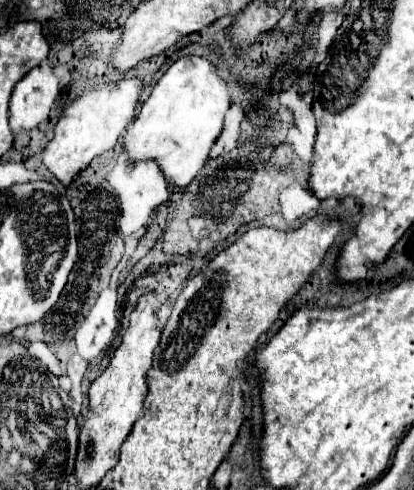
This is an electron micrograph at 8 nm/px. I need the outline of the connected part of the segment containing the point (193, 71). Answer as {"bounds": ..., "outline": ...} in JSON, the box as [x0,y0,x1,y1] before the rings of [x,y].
{"bounds":[124,57,230,187],"outline":[[[180,57],[156,83],[140,115],[128,127],[124,149],[130,161],[154,159],[160,163],[166,179],[186,187],[208,161],[208,155],[224,129],[224,117],[230,109],[228,81],[220,75],[216,63],[206,57]]]}

